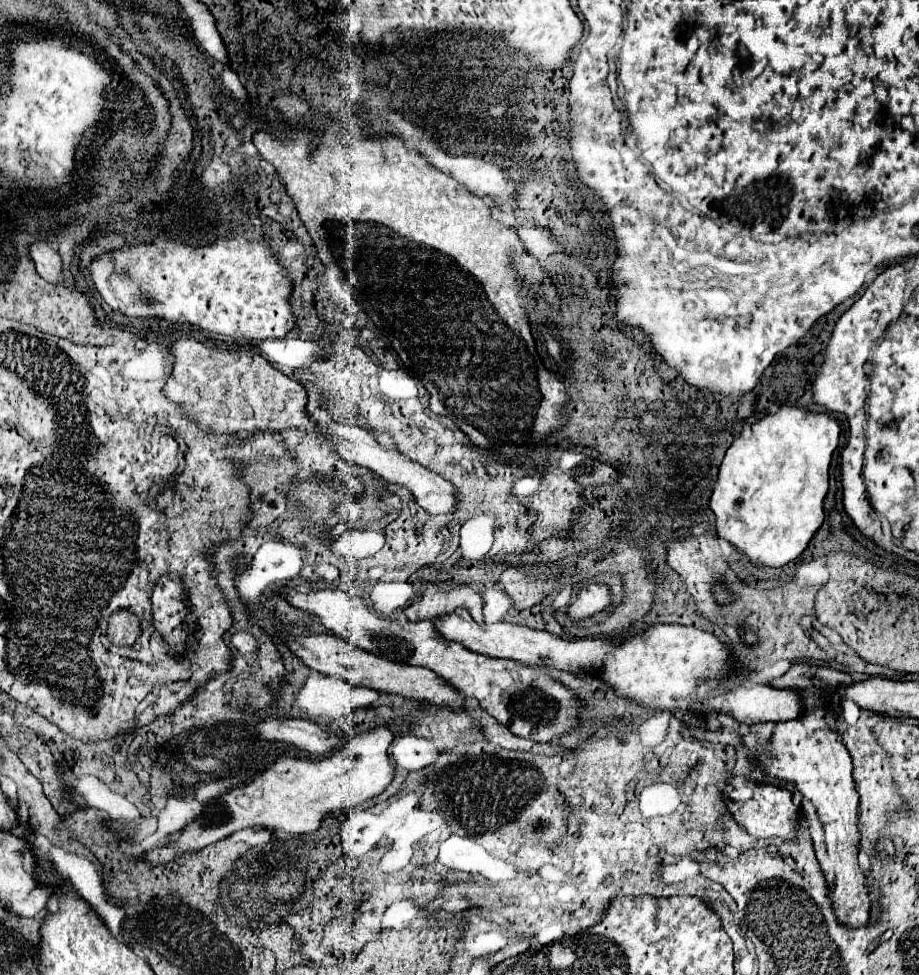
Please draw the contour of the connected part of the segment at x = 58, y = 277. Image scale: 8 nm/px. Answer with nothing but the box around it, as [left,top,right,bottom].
[30,241,64,285]

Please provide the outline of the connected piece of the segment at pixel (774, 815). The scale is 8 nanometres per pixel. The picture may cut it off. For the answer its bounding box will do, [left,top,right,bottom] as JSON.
[722,775,800,839]

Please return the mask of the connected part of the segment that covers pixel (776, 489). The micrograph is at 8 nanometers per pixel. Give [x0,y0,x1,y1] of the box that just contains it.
[710,405,840,567]

